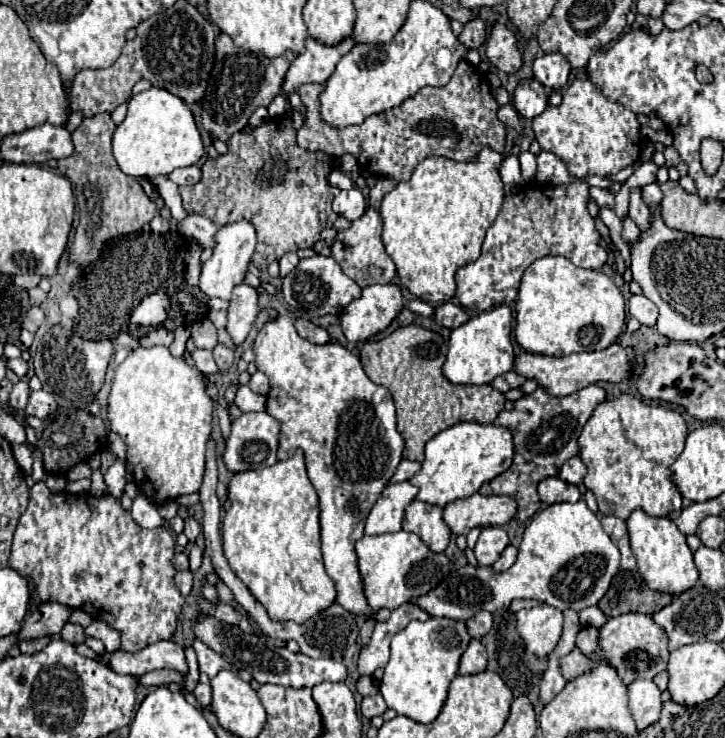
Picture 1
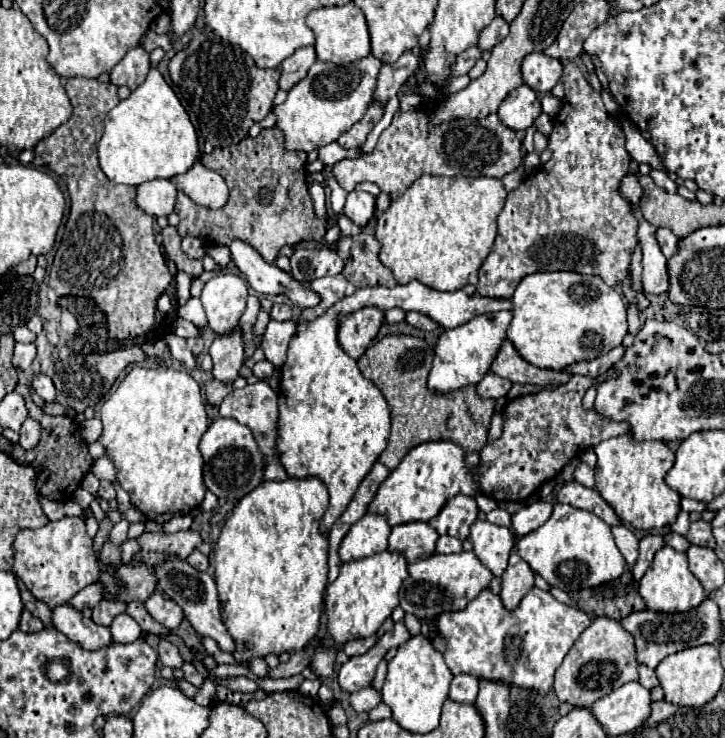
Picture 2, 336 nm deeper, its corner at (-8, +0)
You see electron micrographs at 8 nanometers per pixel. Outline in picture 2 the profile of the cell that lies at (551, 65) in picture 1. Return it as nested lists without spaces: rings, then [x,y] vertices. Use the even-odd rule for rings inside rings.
[[[532,52],[522,62],[522,78],[538,94],[548,94],[562,78],[562,64],[544,52]]]

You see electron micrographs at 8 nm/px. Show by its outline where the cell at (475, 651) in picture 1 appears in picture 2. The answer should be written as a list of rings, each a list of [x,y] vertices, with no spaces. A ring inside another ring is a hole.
[[[456,674],[450,684],[450,698],[456,702],[476,702],[478,680],[472,674]]]

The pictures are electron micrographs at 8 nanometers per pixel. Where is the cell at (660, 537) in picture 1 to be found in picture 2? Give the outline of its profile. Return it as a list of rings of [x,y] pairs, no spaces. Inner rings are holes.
[[[664,546],[656,552],[650,568],[646,570],[646,574],[640,580],[640,596],[644,598],[644,602],[650,610],[672,614],[672,612],[686,612],[690,608],[696,608],[706,598],[706,592],[704,592],[700,580],[690,572],[686,554],[678,552],[670,546]]]

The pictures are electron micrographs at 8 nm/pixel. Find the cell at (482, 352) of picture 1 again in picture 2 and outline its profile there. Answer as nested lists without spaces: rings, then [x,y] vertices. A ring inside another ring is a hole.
[[[502,310],[502,312],[480,314],[458,328],[444,330],[436,342],[434,362],[428,376],[428,388],[434,392],[452,392],[468,384],[478,384],[490,372],[490,366],[496,354],[500,352],[502,342],[506,340],[506,328],[510,320],[512,312]]]

